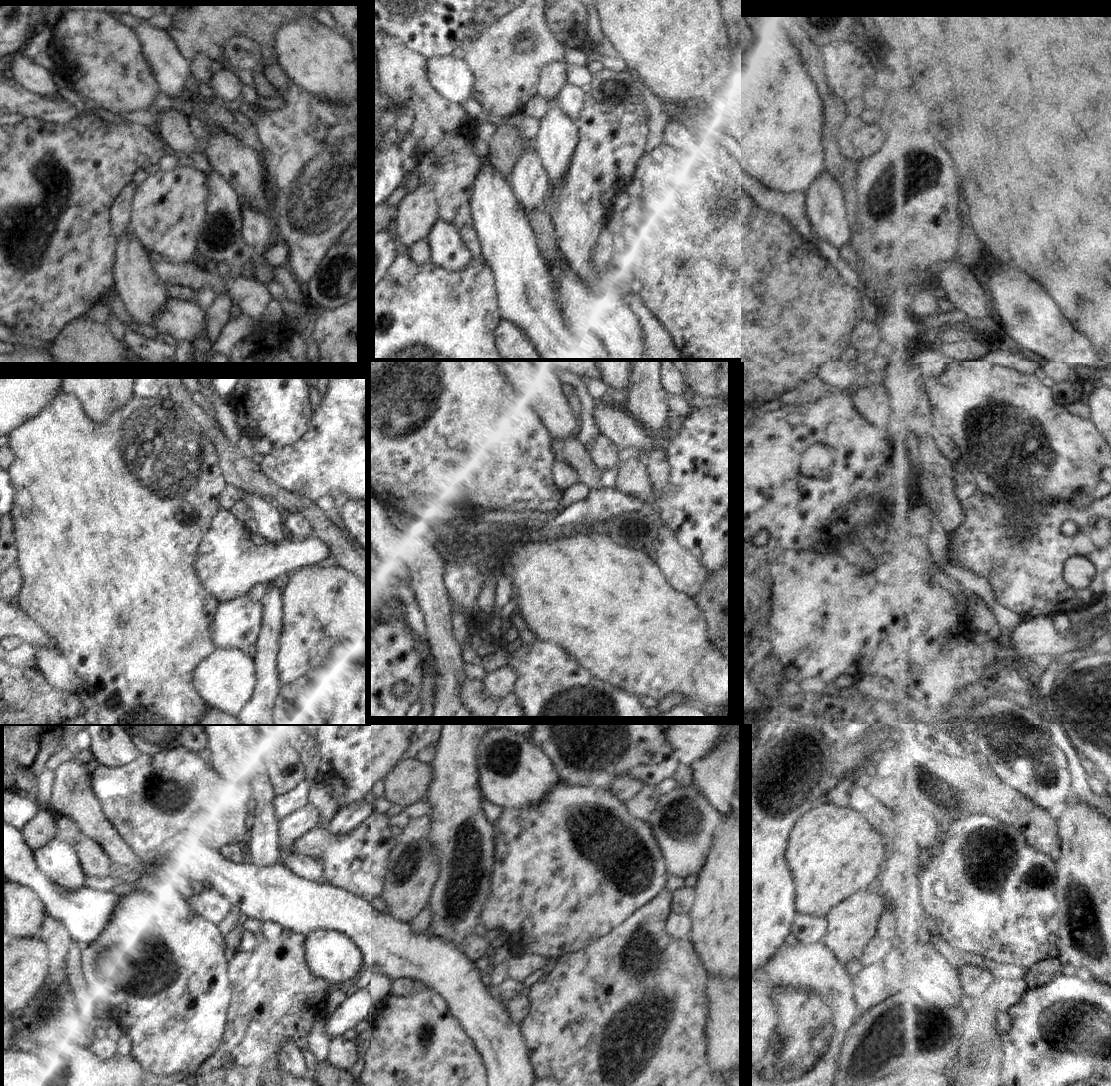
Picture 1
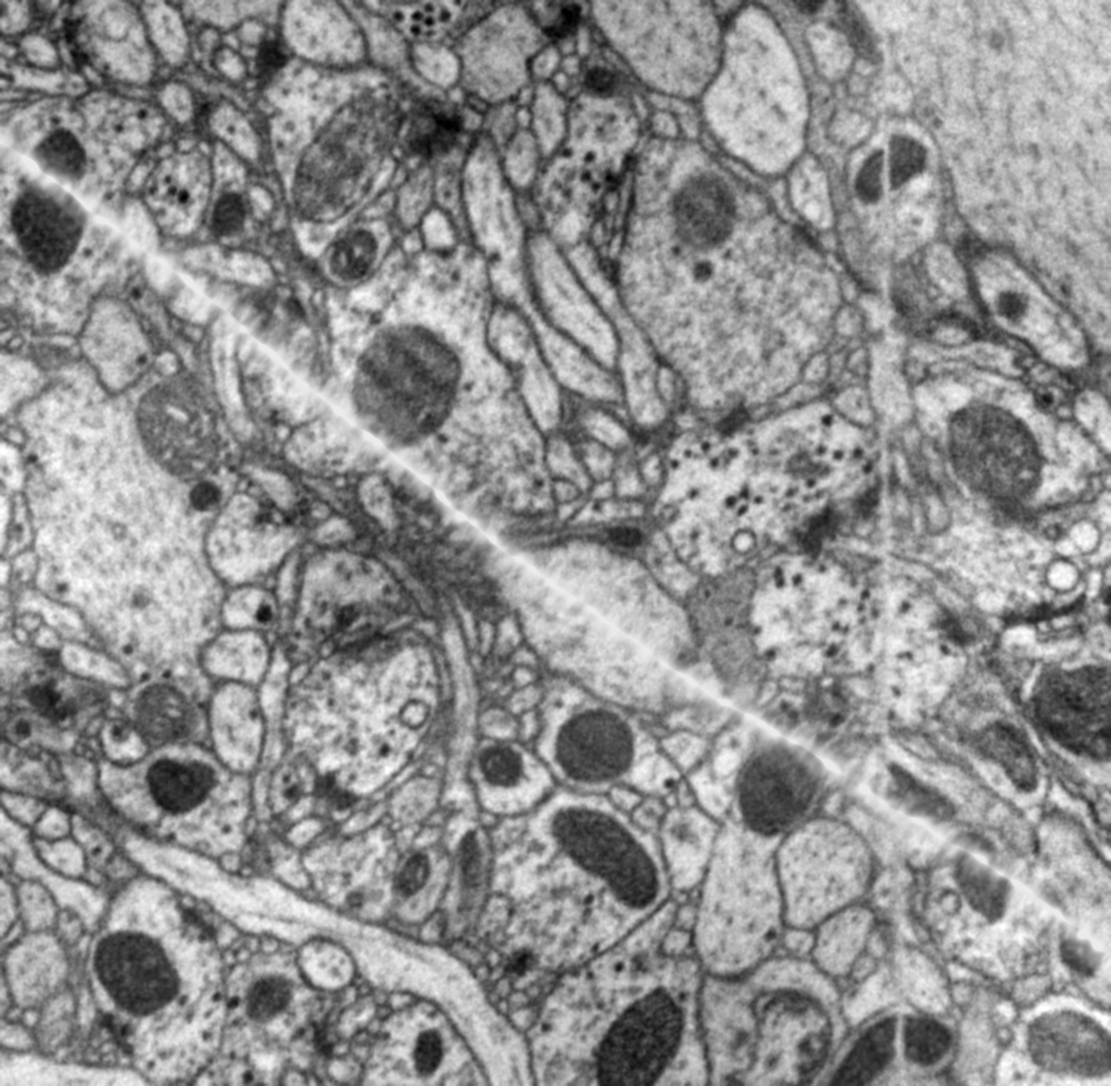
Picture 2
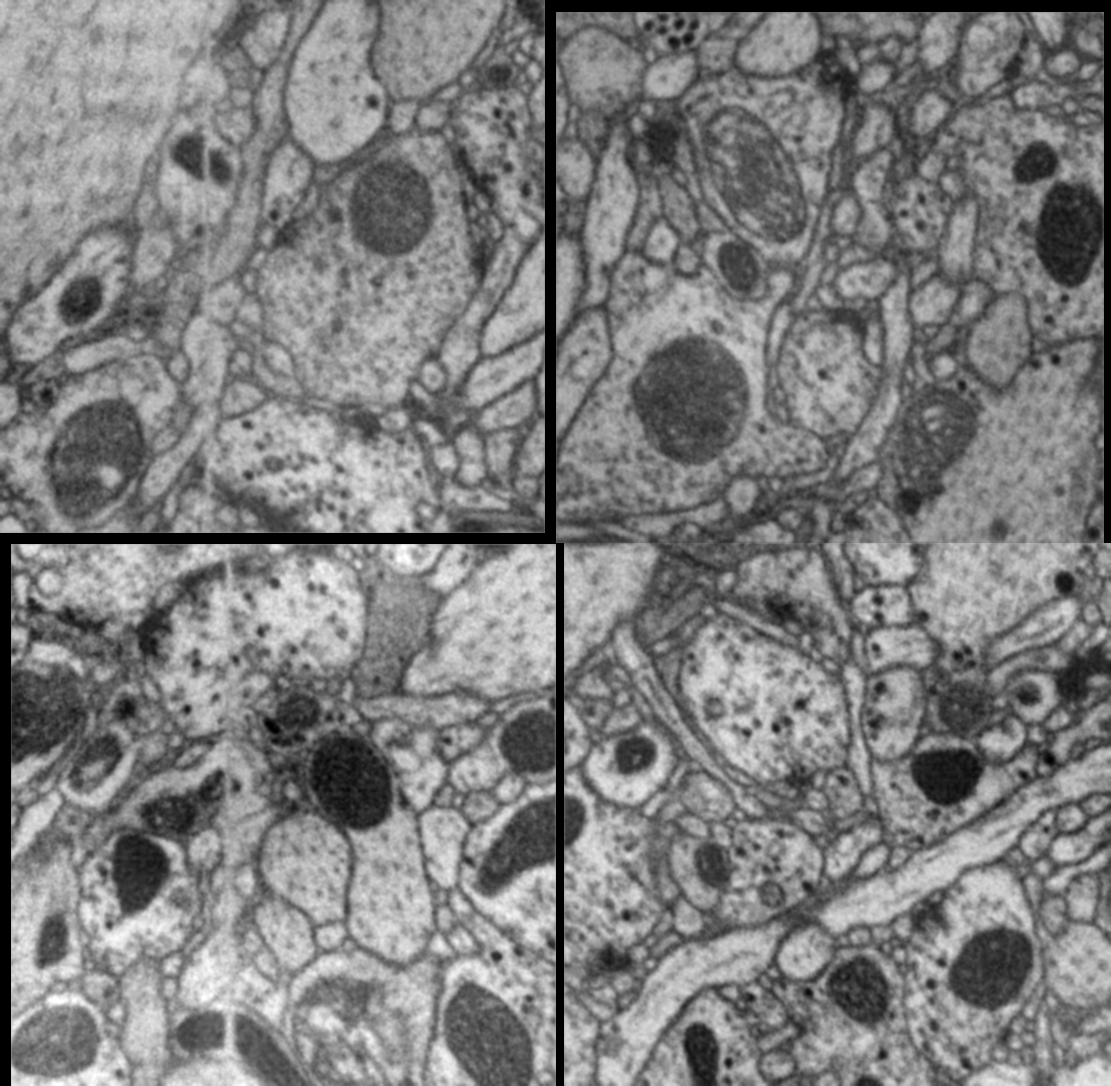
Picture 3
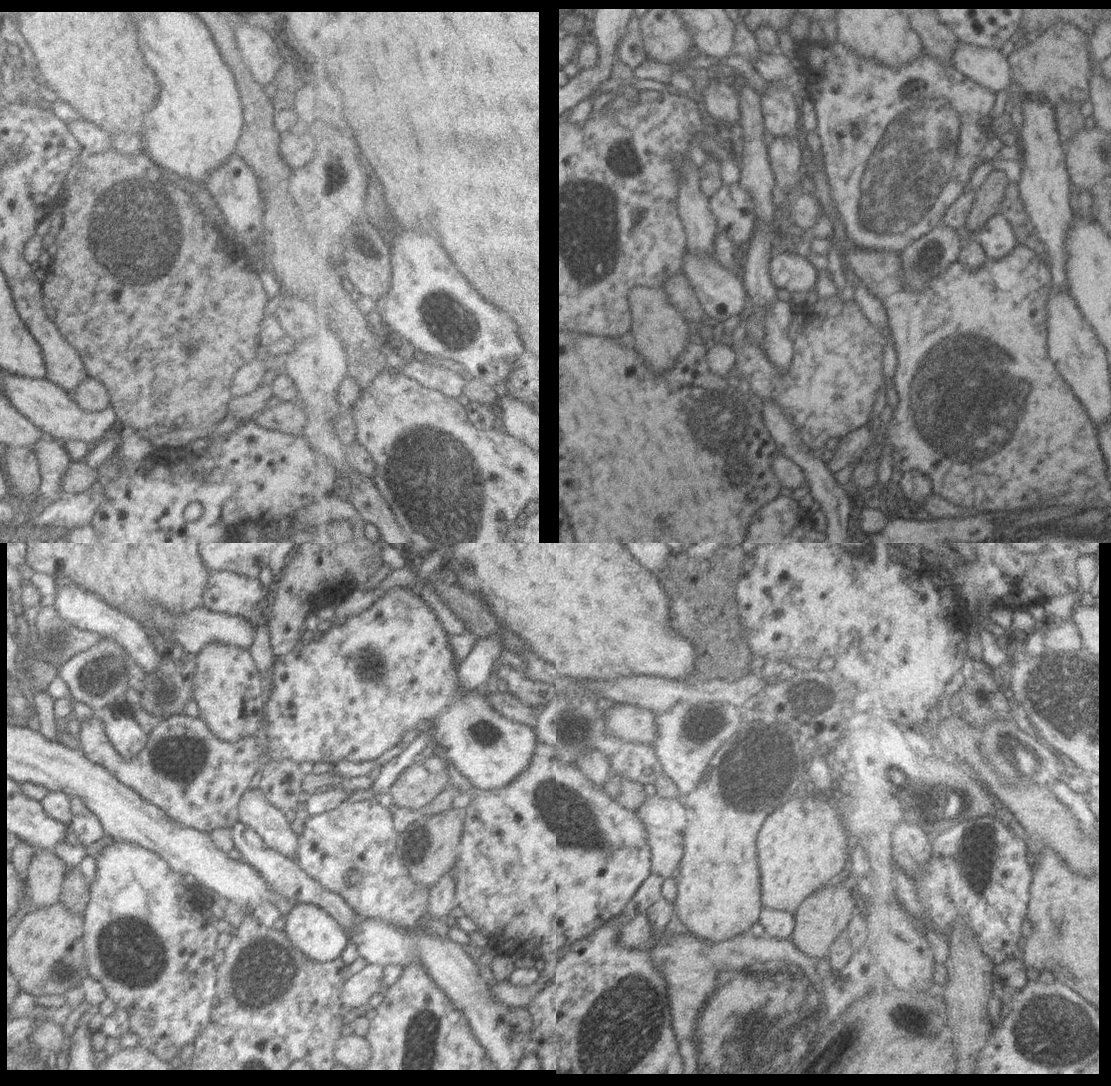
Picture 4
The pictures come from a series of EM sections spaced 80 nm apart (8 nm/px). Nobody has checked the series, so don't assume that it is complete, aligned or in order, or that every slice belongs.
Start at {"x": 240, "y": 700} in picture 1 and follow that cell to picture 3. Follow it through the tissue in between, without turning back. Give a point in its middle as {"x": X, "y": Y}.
{"x": 909, "y": 644}

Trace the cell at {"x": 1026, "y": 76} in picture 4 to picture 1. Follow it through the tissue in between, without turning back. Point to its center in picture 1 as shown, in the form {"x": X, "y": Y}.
{"x": 505, "y": 79}

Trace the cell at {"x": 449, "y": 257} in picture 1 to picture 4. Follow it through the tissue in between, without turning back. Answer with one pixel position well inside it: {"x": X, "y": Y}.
{"x": 997, "y": 236}

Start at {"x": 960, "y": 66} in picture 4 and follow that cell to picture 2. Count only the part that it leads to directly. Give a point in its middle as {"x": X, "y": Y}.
{"x": 433, "y": 62}

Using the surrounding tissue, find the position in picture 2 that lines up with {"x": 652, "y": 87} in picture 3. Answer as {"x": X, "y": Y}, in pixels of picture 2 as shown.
{"x": 443, "y": 71}

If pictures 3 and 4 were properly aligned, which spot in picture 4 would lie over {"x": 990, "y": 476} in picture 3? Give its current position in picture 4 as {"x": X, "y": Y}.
{"x": 671, "y": 473}

